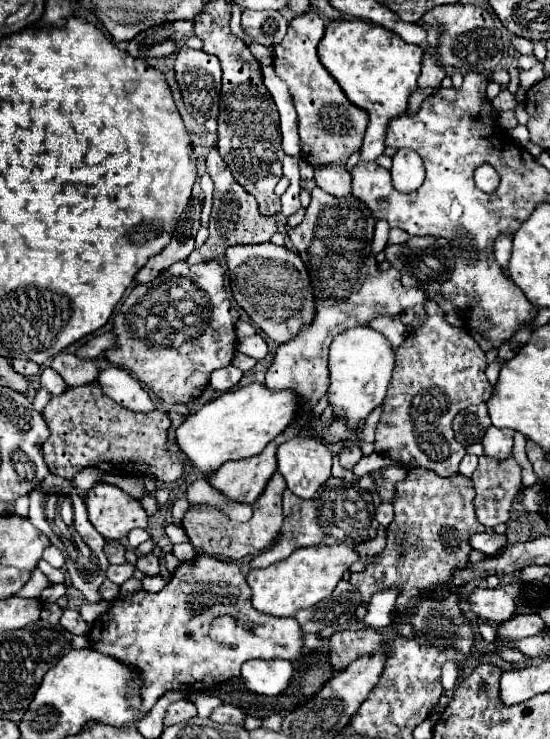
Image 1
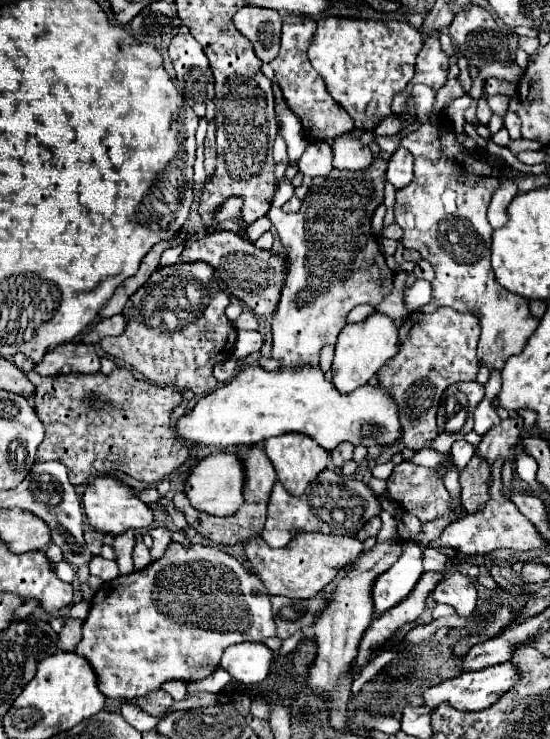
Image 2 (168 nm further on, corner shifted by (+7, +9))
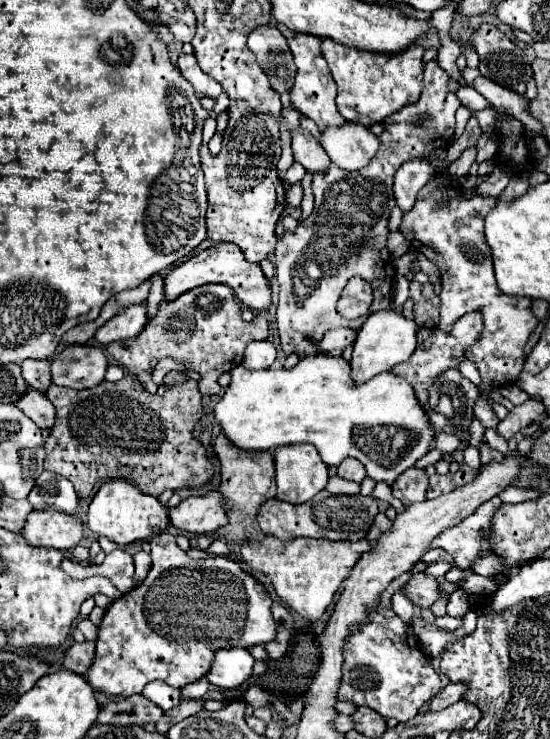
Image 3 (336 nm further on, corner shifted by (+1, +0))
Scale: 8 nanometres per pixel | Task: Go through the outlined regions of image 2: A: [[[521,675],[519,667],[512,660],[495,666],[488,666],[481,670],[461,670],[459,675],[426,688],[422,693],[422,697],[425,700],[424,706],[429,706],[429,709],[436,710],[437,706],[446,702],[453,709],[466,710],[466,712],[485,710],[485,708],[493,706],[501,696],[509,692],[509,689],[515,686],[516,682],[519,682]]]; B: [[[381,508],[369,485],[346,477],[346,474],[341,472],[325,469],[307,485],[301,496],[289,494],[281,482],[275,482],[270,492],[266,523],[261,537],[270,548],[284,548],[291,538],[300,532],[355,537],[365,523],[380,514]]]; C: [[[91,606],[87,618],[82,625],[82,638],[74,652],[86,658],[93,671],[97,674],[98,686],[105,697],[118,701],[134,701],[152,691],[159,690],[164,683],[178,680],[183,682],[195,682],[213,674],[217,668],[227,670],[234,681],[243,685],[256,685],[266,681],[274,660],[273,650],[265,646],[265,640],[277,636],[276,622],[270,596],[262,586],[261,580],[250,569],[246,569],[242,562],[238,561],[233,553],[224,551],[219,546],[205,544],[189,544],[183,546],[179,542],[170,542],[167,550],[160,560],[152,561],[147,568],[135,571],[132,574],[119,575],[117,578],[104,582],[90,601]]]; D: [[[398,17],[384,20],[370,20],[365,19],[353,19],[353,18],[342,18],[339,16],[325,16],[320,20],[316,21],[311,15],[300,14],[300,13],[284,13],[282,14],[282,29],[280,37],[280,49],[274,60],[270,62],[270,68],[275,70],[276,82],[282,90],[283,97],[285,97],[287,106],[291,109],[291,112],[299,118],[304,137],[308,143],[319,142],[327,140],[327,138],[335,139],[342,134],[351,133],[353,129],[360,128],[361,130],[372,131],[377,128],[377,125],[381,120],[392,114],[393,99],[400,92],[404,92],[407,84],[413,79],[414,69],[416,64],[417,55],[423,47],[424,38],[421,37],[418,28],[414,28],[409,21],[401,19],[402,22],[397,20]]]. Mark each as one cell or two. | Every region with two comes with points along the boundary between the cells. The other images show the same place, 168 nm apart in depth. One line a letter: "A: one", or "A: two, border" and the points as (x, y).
A: one
B: one
C: two, border (263, 643), (247, 640), (230, 645), (221, 654), (220, 667)
D: two, border (317, 21), (306, 50), (308, 60), (324, 81), (328, 93), (352, 119), (355, 128)

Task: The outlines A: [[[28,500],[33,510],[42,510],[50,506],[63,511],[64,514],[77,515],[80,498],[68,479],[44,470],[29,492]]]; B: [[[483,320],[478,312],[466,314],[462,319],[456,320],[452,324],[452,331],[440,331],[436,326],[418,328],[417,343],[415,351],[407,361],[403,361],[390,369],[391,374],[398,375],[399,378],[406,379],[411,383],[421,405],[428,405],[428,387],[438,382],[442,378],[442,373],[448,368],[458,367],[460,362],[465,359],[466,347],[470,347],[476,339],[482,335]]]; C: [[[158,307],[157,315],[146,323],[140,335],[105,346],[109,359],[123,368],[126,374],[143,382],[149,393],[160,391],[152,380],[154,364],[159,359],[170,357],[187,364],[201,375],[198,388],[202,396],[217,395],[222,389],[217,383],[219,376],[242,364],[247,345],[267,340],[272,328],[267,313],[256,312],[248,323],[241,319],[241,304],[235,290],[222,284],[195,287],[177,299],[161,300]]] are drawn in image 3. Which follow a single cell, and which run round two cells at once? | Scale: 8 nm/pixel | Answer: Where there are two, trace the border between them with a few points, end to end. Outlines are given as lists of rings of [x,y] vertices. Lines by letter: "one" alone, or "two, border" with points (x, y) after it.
A: one
B: one
C: one

